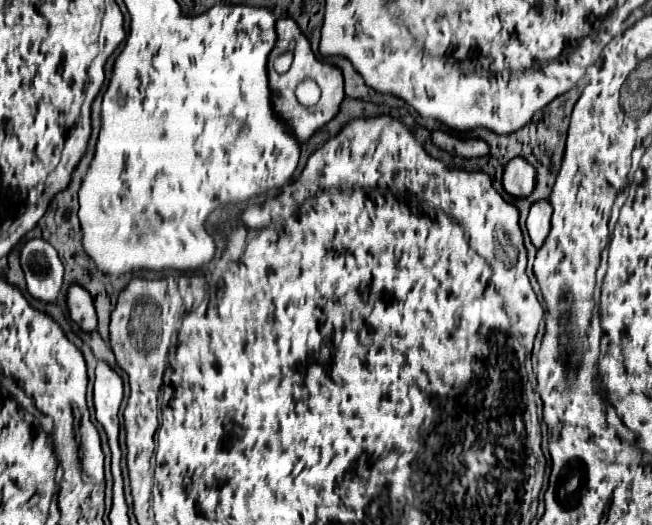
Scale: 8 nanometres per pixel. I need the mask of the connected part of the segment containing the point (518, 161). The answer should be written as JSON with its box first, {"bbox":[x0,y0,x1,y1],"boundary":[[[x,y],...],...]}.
{"bbox":[502,158,536,198],"boundary":[[[514,158],[504,166],[502,184],[508,194],[516,198],[526,198],[534,190],[536,170],[524,158]]]}

